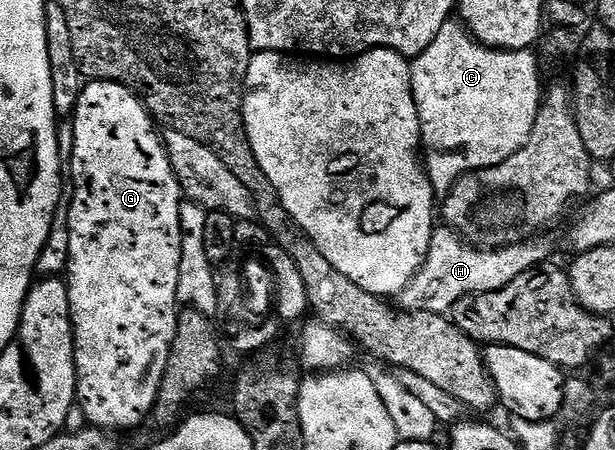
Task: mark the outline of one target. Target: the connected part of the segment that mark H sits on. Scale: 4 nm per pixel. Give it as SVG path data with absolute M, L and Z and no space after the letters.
M439 226L432 231L429 250L423 265L401 294L402 307L409 312L450 313L451 307L466 296L480 296L482 292L501 290L530 268L538 268L548 259L551 248L543 238L524 240L507 248L484 250L468 244L456 229Z

